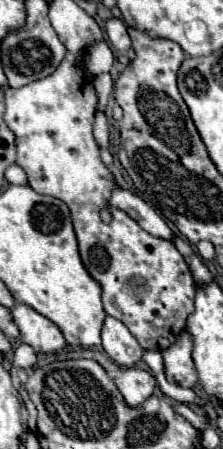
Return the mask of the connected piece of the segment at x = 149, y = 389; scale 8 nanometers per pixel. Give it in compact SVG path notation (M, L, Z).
M126 368L118 378L114 378L114 384L122 392L126 404L140 406L140 404L144 404L152 396L156 380L146 370Z

